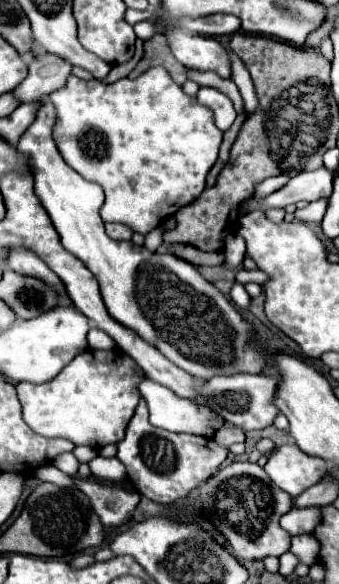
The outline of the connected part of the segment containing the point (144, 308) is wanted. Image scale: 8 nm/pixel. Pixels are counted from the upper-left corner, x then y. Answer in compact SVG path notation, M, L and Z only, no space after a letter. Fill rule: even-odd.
M49 97L41 99L41 109L37 113L37 119L33 125L21 135L17 147L21 153L31 157L33 167L33 179L35 179L35 193L41 199L43 207L47 209L57 233L61 235L63 247L79 257L85 267L95 275L101 287L101 295L105 301L105 307L113 319L117 319L121 325L137 331L145 341L155 345L169 361L173 361L177 367L185 369L189 375L197 379L209 379L213 375L233 375L233 373L259 373L265 367L265 357L249 345L251 341L251 325L239 315L239 311L223 297L223 293L203 279L203 275L197 271L195 265L175 257L175 255L159 255L151 253L145 247L133 245L131 241L115 241L105 233L103 219L99 215L99 209L105 201L101 185L83 179L77 171L73 171L65 159L61 157L55 141L53 141L53 123L55 123L55 111ZM163 289L169 289L171 295L167 297Z

